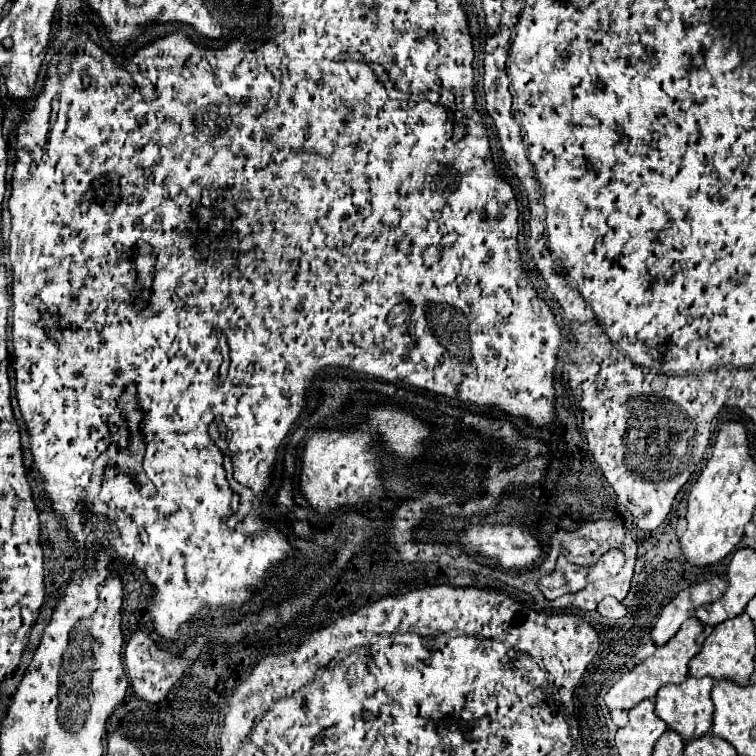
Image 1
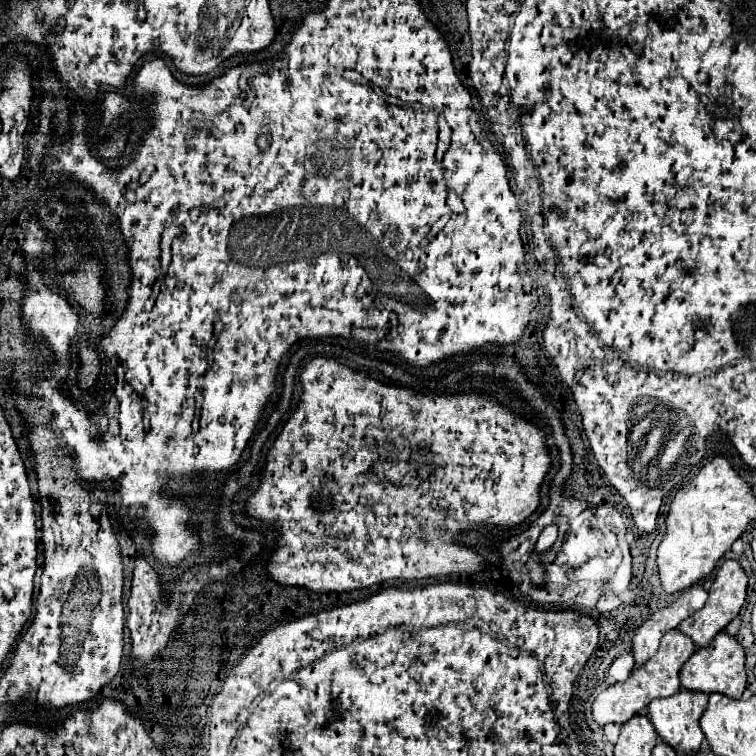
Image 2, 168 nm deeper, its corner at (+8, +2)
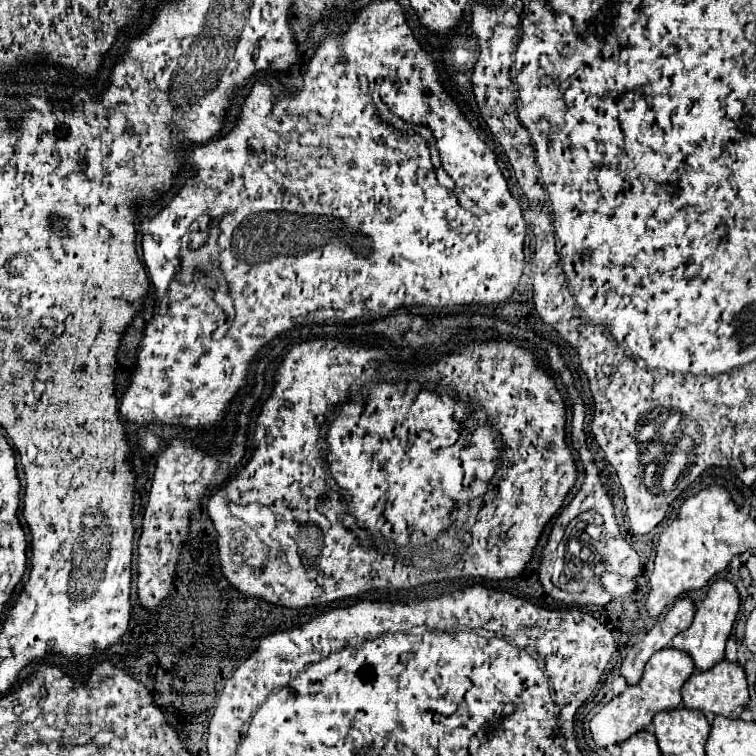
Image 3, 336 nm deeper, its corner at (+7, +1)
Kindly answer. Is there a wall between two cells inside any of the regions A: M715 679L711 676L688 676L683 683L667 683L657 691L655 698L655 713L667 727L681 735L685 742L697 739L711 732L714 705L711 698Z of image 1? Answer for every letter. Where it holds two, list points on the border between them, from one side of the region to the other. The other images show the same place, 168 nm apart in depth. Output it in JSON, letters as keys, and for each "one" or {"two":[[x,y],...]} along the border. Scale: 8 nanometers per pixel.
{"A":"one"}

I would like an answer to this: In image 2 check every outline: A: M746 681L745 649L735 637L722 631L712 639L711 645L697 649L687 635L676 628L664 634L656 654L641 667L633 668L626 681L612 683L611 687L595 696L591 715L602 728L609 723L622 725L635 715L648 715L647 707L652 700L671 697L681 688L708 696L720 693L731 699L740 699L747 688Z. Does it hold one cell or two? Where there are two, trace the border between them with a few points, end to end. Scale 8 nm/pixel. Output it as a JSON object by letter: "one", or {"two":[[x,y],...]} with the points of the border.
{"A":{"two":[[697,649],[679,669],[678,679],[681,687]]}}

